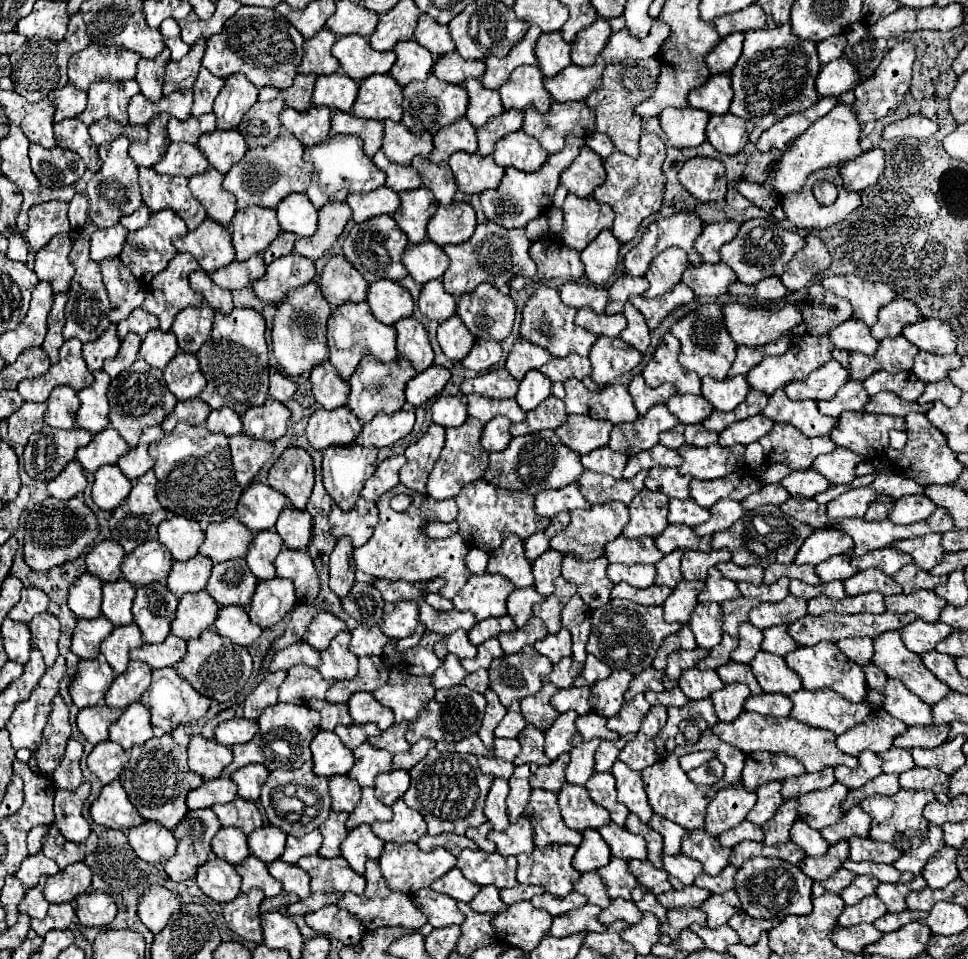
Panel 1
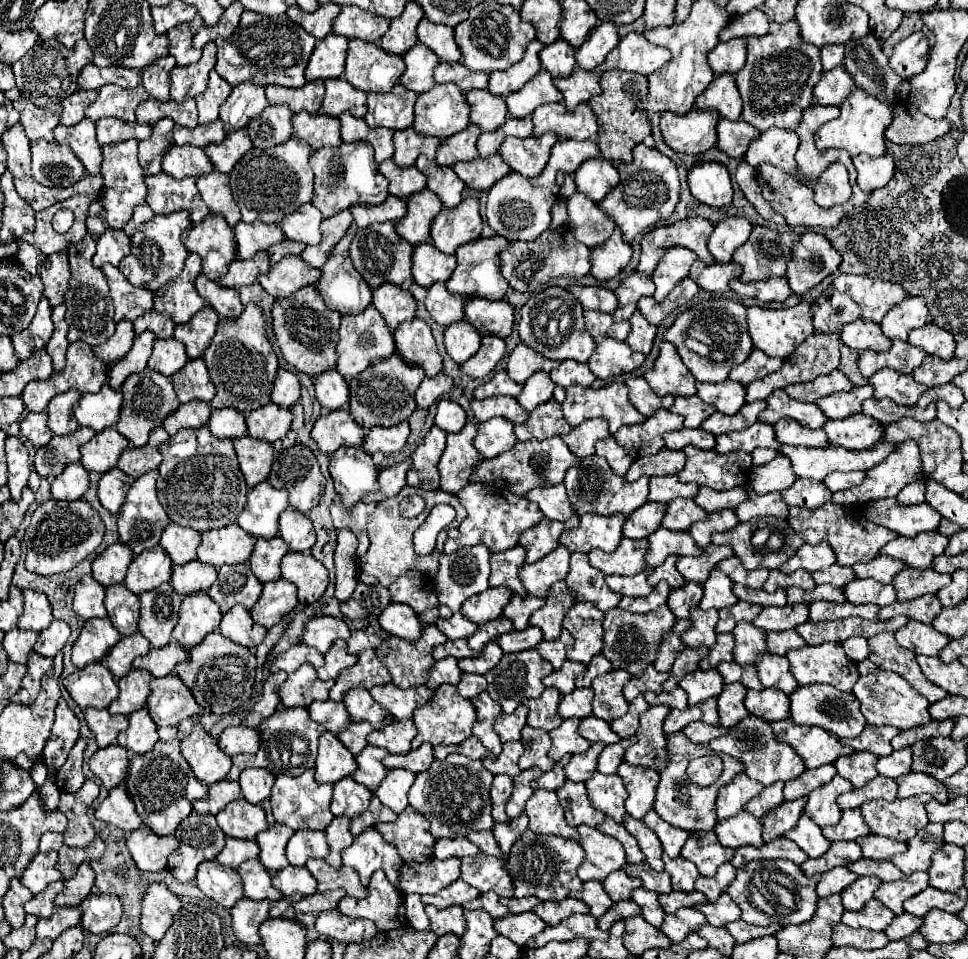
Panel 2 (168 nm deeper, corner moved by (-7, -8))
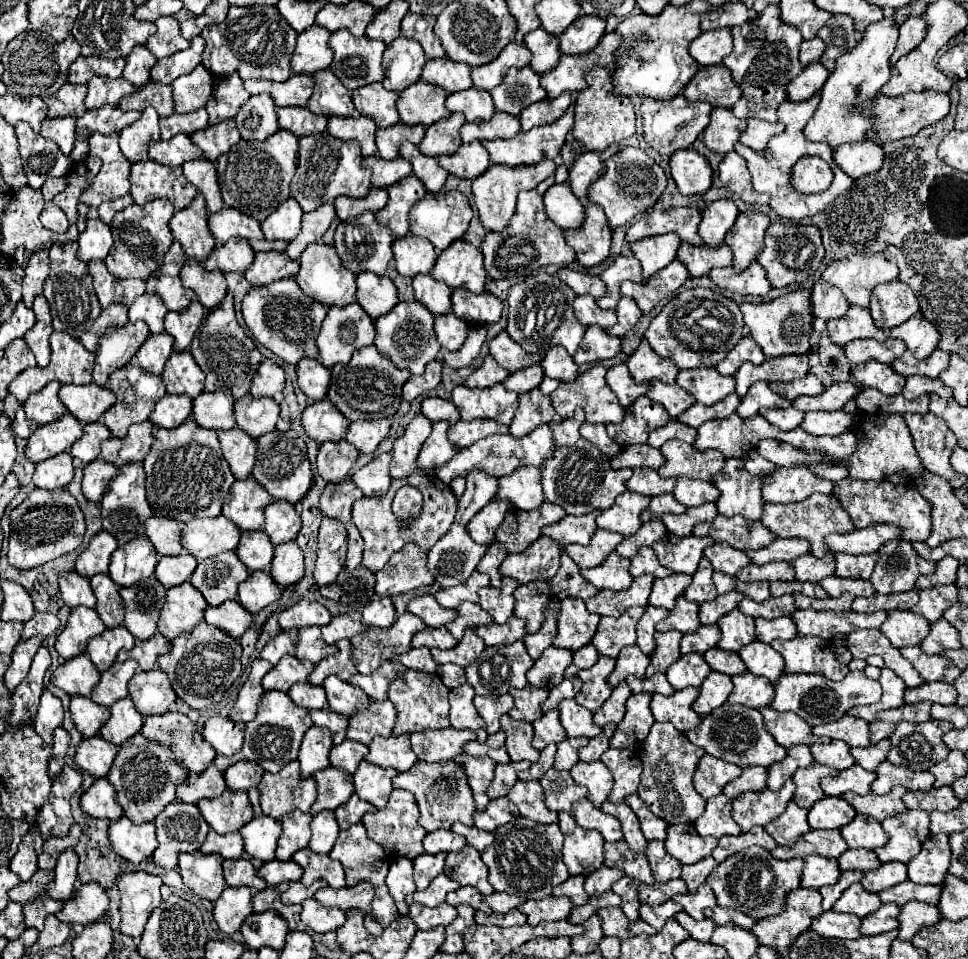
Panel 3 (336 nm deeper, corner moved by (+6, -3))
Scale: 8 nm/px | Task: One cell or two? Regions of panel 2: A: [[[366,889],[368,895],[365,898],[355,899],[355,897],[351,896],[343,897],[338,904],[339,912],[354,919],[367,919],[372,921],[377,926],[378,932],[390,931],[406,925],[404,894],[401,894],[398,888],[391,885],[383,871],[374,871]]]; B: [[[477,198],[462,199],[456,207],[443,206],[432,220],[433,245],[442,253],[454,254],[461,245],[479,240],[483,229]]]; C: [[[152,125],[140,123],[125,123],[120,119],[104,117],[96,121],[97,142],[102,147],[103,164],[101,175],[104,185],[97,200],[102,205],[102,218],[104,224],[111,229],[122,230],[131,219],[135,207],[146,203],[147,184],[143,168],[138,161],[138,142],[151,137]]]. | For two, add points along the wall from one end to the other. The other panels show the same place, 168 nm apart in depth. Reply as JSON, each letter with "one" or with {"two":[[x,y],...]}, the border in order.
{"A":"one","B":"one","C":{"two":[[138,141],[135,138],[129,138],[106,144],[102,147]]}}

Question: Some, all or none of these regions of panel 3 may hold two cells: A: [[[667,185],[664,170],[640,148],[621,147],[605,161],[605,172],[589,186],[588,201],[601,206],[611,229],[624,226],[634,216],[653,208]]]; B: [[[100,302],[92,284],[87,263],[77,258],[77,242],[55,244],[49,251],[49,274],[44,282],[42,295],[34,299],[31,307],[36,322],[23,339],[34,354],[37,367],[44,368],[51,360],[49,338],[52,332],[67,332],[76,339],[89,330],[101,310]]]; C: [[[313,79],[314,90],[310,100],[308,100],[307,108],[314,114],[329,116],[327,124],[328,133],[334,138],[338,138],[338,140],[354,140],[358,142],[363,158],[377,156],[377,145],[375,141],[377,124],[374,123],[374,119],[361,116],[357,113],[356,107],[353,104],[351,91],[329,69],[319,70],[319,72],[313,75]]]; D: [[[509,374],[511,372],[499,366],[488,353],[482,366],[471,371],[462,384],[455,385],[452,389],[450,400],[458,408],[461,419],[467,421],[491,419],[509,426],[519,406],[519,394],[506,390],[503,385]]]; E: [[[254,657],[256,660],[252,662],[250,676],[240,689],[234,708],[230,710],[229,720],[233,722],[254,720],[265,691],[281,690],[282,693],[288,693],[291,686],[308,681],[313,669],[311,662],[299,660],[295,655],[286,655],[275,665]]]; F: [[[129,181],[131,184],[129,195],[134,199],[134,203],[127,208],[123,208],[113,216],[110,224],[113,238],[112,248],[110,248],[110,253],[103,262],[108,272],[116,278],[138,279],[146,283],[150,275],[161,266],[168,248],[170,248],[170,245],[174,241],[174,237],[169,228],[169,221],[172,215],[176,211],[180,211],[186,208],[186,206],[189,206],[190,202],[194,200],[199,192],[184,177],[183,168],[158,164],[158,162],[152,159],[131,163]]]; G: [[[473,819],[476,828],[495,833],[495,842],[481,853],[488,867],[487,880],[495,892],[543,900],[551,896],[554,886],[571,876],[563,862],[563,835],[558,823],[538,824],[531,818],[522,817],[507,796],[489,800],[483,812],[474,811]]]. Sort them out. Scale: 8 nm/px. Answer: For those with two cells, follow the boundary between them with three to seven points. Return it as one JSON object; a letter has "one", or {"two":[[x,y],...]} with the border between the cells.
{"A":"one","B":{"two":[[43,294],[48,304],[51,326],[55,330]]},"C":{"two":[[357,114],[348,116],[331,115],[329,117]]},"D":{"two":[[502,383],[494,383],[487,387],[470,387],[462,384]]},"E":{"two":[[273,665],[261,678],[260,683],[265,690]]},"F":{"two":[[134,203],[143,204],[156,198],[165,197],[176,210]]},"G":{"two":[[519,816],[501,823],[495,829],[495,832]]}}

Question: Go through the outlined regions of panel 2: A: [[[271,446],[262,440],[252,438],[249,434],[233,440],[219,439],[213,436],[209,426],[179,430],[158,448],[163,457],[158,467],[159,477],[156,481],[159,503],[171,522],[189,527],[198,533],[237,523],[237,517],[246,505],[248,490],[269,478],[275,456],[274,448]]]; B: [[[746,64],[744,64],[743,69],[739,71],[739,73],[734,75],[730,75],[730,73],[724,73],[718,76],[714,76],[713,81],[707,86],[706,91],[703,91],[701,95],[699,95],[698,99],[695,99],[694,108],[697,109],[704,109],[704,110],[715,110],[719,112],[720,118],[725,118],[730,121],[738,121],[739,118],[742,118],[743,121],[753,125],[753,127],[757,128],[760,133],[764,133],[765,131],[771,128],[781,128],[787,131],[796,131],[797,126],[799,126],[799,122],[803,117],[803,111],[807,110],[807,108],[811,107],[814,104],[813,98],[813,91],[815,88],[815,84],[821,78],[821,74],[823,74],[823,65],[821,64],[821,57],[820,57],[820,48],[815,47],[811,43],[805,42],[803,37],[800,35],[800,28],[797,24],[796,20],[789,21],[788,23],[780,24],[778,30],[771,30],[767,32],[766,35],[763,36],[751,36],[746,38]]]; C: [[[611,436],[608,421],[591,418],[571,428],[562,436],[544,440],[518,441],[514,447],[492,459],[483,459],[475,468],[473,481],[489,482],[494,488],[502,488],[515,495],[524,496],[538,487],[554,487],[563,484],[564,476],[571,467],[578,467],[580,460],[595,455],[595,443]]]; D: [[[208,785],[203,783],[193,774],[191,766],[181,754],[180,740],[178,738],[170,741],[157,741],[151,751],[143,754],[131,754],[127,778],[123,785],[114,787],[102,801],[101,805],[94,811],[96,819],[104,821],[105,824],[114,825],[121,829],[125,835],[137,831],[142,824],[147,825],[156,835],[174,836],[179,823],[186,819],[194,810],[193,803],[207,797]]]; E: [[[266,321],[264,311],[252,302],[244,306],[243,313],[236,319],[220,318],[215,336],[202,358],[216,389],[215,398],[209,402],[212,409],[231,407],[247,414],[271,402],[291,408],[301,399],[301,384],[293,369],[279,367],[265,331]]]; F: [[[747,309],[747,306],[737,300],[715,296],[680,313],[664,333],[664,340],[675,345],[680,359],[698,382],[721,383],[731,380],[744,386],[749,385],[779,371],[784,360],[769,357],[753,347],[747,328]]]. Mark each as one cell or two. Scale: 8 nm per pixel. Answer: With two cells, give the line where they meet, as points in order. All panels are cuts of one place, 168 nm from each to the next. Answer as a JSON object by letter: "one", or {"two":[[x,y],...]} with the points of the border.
{"A":{"two":[[232,440],[231,442],[244,478],[244,483],[249,488]]},"B":{"two":[[736,76],[735,84],[741,100],[741,117]]},"C":{"two":[[561,436],[562,441],[579,460]]},"D":{"two":[[124,784],[125,792],[132,801],[136,813],[143,823]]},"E":{"two":[[280,368],[273,379],[269,395],[271,401]]},"F":{"two":[[753,347],[744,360],[730,370],[728,373],[729,379]]}}

